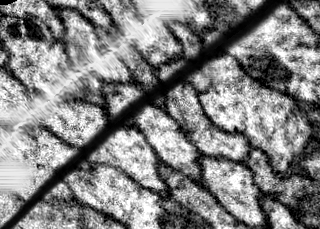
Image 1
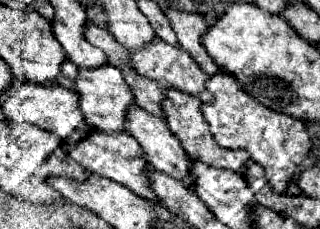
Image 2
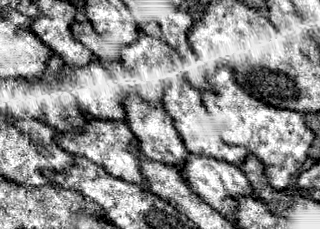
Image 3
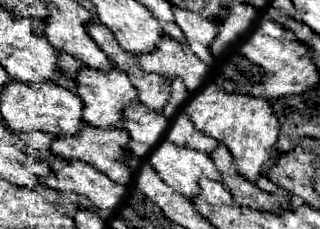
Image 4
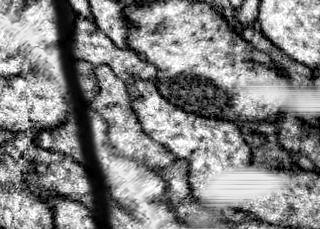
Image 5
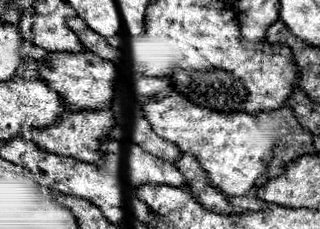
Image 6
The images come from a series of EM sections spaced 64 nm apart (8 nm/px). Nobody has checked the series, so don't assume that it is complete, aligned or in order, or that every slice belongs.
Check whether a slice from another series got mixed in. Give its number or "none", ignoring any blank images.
none

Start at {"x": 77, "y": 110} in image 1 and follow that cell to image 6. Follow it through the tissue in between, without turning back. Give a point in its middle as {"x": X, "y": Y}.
{"x": 7, "y": 107}

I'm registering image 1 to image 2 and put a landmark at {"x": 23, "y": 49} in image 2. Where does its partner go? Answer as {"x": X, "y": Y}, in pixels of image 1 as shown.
{"x": 30, "y": 66}

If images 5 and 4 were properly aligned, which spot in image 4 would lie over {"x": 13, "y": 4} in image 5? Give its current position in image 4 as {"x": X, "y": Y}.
{"x": 28, "y": 10}

